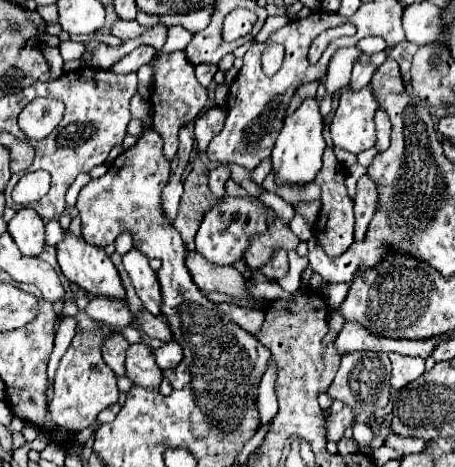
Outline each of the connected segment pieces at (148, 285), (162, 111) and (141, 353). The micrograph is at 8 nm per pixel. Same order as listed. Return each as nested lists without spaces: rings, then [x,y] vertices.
[[[131,250],[127,256],[123,256],[123,266],[125,266],[127,274],[131,276],[131,282],[135,286],[137,296],[141,298],[143,306],[153,316],[159,316],[161,314],[161,302],[163,302],[161,288],[159,288],[157,274],[149,268],[147,256],[143,256],[141,252]]]
[[[181,50],[169,52],[169,54],[159,54],[153,58],[153,92],[151,92],[151,128],[163,138],[165,142],[165,156],[173,160],[177,154],[179,146],[179,130],[195,120],[199,112],[207,104],[207,90],[197,82],[193,66],[187,64],[187,58],[183,56]]]
[[[131,344],[129,346],[127,358],[125,358],[125,376],[135,386],[143,386],[153,392],[159,390],[163,374],[157,368],[147,344]]]

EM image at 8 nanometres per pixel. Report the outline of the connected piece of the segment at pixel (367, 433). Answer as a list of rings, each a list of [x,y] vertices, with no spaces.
[[[353,424],[353,438],[359,444],[359,450],[365,450],[371,442],[371,428],[367,424]]]

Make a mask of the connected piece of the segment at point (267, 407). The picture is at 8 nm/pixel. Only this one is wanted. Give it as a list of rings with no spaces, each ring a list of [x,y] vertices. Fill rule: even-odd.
[[[271,364],[269,370],[263,374],[261,386],[259,386],[259,396],[257,396],[257,410],[259,410],[259,428],[261,430],[269,420],[275,418],[277,414],[277,396],[275,396],[275,376],[277,368]]]

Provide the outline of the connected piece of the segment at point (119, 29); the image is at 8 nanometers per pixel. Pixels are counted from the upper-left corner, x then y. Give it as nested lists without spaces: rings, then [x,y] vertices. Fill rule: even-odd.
[[[115,20],[115,22],[111,24],[111,28],[109,28],[109,34],[117,36],[117,38],[121,38],[121,40],[135,38],[135,36],[139,36],[139,34],[143,34],[143,32],[147,32],[147,28],[139,26],[139,22],[135,22],[135,20],[133,20],[133,22]]]

